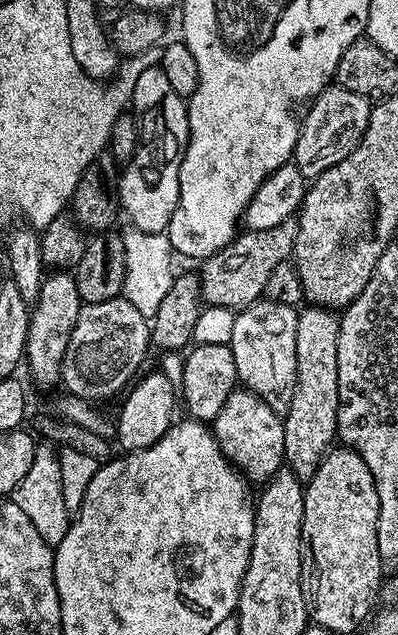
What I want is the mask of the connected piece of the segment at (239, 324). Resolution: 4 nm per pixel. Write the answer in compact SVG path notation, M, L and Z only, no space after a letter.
M262 297L250 307L242 307L236 312L228 344L235 357L237 378L244 390L254 391L279 413L284 413L291 405L291 397L295 397L295 329L298 314L297 307Z

